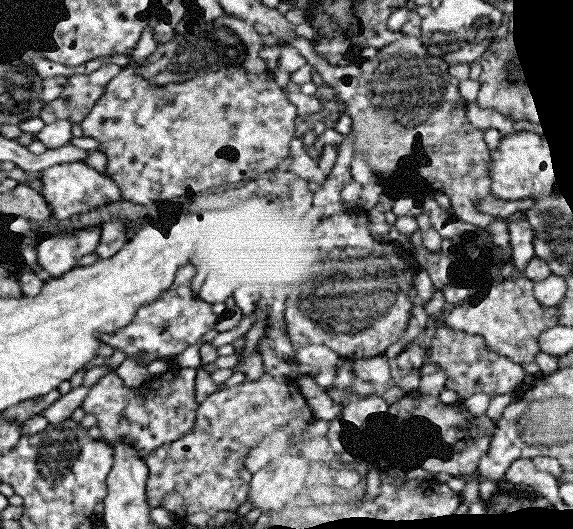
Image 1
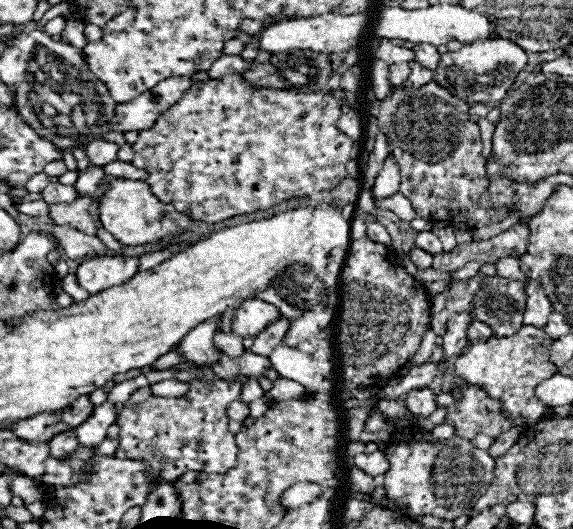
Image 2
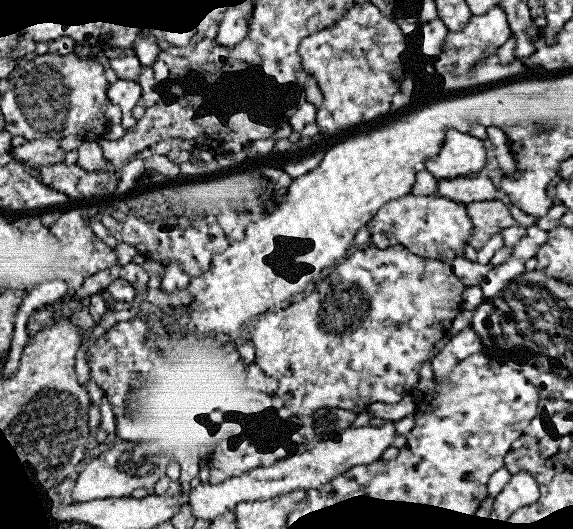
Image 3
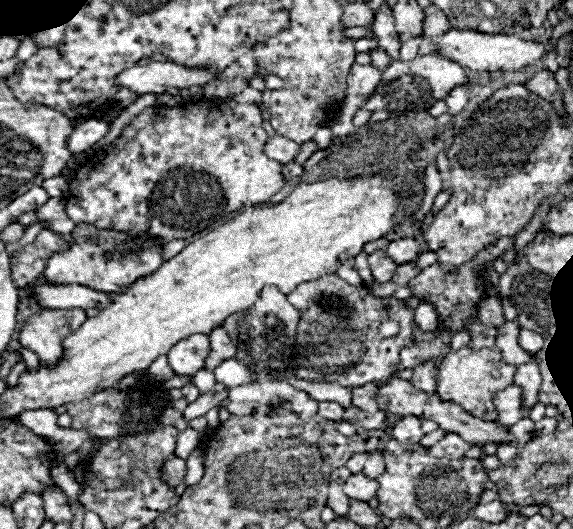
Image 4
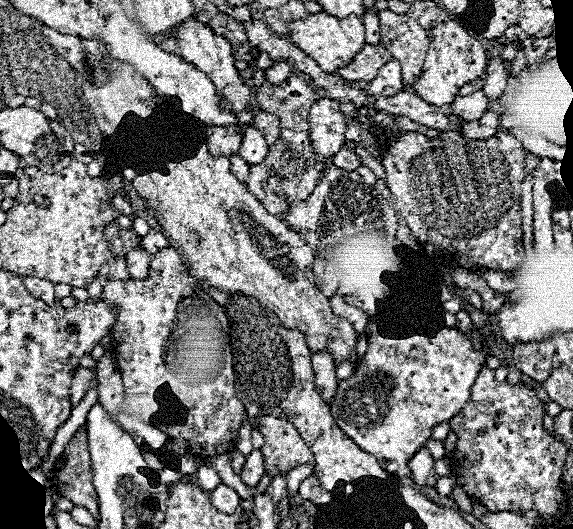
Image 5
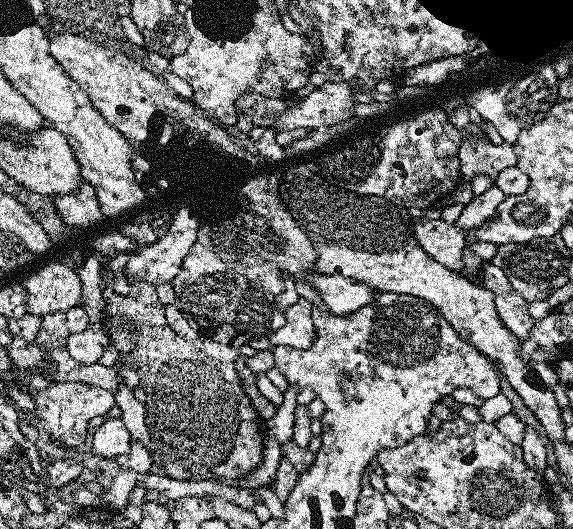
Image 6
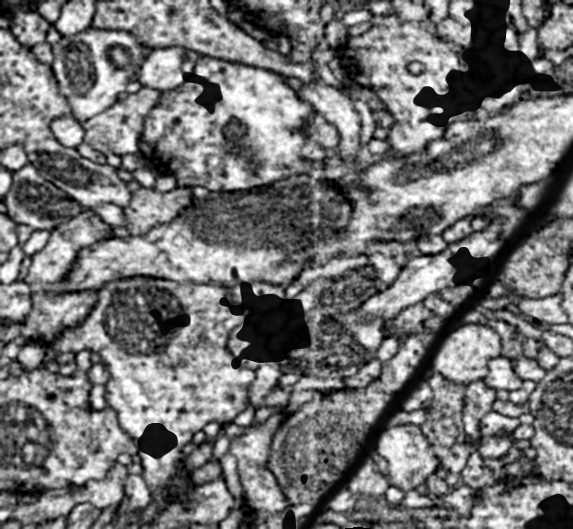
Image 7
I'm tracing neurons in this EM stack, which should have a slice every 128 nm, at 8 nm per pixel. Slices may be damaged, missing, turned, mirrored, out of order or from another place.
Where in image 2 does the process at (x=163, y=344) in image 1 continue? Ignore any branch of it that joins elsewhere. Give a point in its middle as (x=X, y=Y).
(x=199, y=348)

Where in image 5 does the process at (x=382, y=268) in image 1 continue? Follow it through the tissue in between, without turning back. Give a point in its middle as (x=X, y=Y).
(x=291, y=171)

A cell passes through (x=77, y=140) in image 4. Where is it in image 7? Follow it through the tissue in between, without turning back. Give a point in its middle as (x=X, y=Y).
(x=166, y=68)

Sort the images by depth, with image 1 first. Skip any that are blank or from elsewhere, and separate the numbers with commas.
1, 2, 3, 4, 5, 6, 7

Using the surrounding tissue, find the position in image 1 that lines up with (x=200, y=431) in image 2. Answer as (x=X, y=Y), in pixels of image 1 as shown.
(x=163, y=410)

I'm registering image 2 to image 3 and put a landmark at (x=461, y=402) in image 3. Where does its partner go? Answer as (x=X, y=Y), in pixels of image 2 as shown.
(x=159, y=56)

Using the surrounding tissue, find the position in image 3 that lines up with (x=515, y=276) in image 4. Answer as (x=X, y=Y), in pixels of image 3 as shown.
(x=5, y=291)

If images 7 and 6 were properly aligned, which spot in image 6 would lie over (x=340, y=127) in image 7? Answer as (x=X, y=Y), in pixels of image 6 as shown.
(x=288, y=131)

